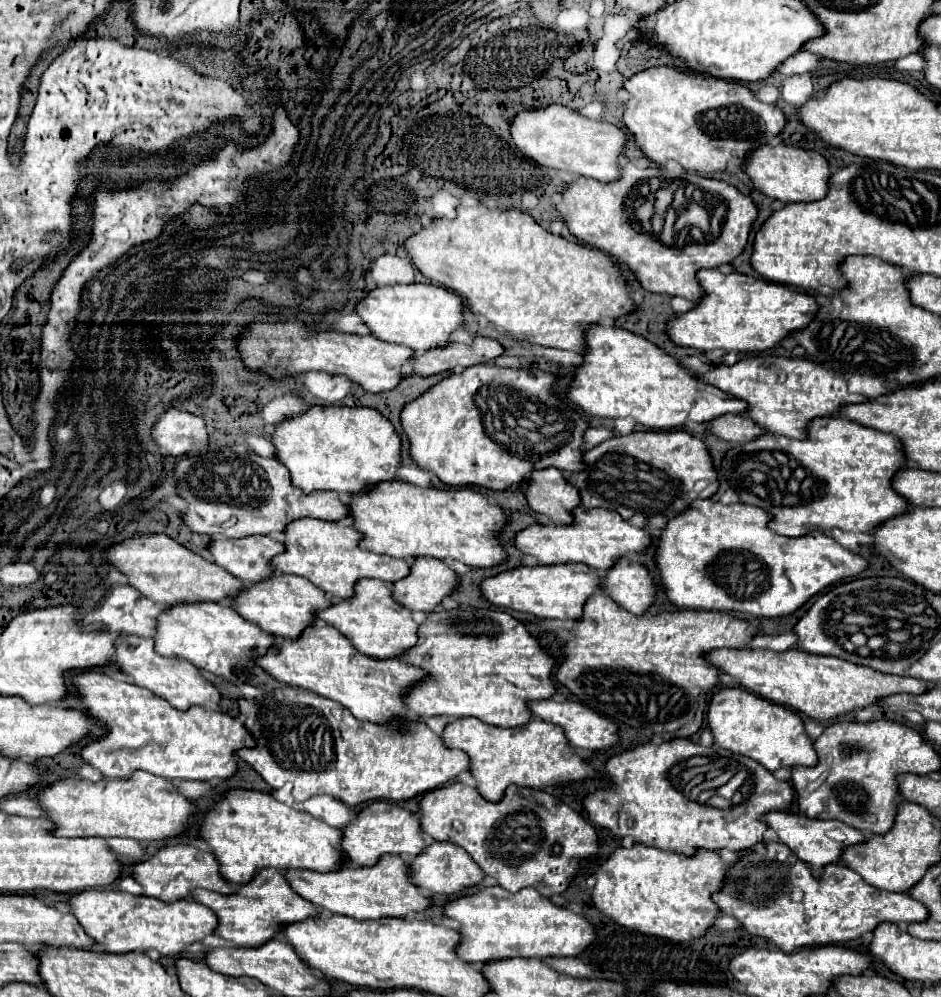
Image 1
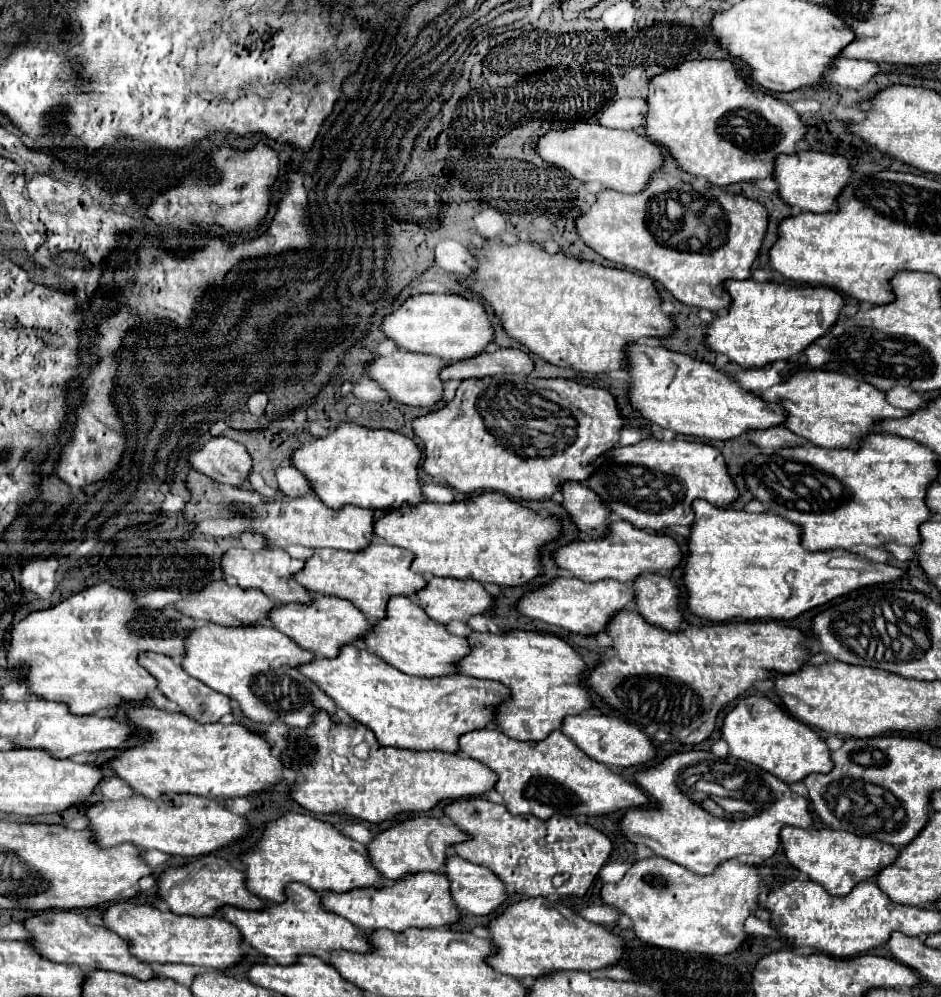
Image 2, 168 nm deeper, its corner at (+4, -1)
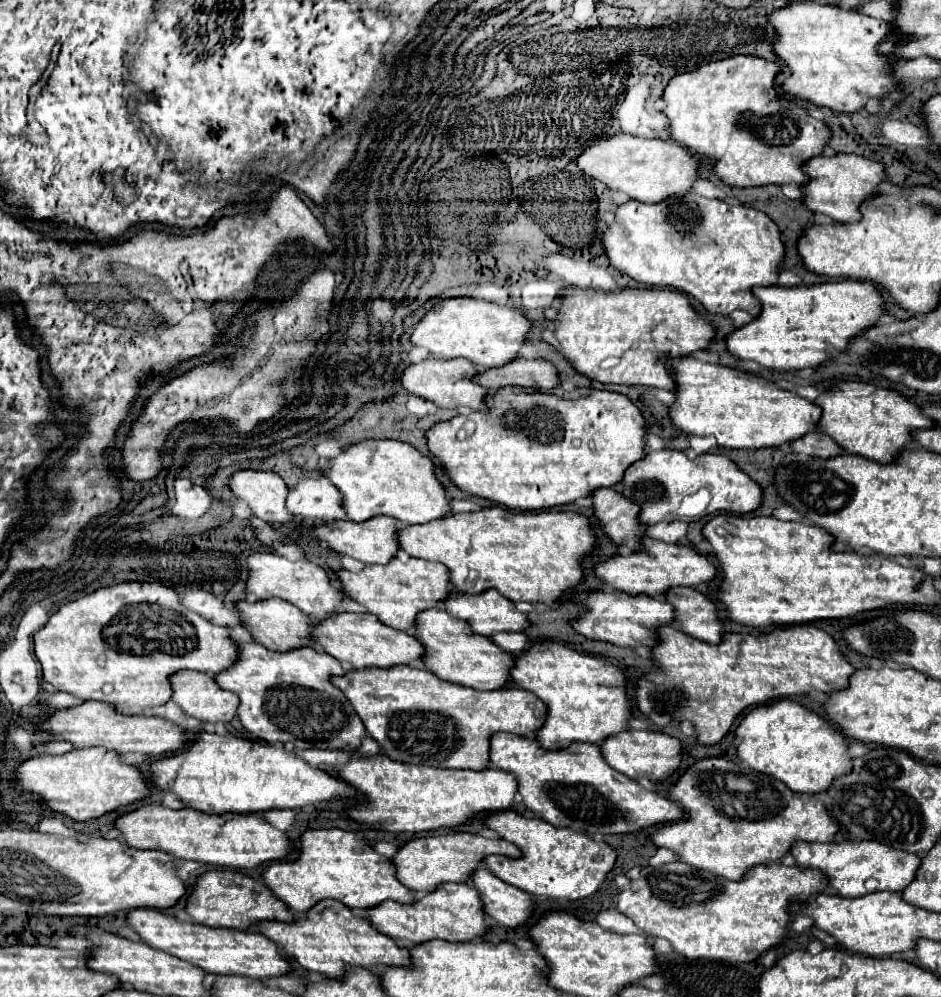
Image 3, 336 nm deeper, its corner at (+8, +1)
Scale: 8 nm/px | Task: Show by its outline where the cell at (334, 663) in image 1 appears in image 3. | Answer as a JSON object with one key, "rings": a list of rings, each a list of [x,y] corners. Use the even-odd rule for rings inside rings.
{"rings":[[[410,665],[396,667],[366,667],[356,669],[350,675],[332,677],[332,683],[346,695],[358,717],[362,719],[368,735],[378,741],[384,755],[394,761],[404,763],[422,763],[446,769],[484,769],[488,767],[488,735],[496,731],[532,735],[538,729],[546,715],[546,705],[530,691],[506,685],[496,691],[478,691],[464,685],[452,685],[438,679],[426,669],[416,669]]]}

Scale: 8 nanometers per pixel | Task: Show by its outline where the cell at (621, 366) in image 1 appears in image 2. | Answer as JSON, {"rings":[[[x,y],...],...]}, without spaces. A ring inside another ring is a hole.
{"rings":[[[640,343],[628,345],[628,373],[632,377],[630,385],[630,403],[634,409],[638,409],[648,421],[660,425],[662,429],[672,429],[680,435],[690,437],[702,437],[702,439],[716,439],[716,441],[730,441],[736,439],[748,431],[764,431],[770,427],[784,425],[788,413],[778,403],[768,403],[762,397],[754,395],[752,391],[742,389],[734,379],[730,379],[726,373],[714,369],[710,363],[692,359],[690,355],[668,351],[662,347],[648,347]]]}

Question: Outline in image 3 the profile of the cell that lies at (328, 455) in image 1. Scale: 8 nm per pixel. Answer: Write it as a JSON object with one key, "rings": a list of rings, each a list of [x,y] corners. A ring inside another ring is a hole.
{"rings":[[[364,439],[348,445],[338,457],[328,459],[324,477],[342,493],[342,509],[352,521],[364,521],[372,515],[390,515],[408,525],[428,523],[448,513],[448,499],[434,477],[434,463],[410,443],[396,439]]]}

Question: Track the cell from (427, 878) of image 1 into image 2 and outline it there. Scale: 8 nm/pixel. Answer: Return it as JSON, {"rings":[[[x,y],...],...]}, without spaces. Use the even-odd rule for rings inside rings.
{"rings":[[[448,857],[446,861],[446,877],[450,881],[450,889],[452,889],[452,899],[456,901],[456,905],[472,915],[492,915],[500,909],[500,905],[508,899],[506,893],[506,885],[486,867],[474,865],[470,861],[464,861],[462,857]]]}

